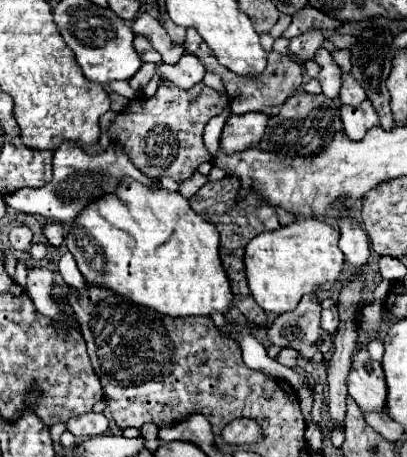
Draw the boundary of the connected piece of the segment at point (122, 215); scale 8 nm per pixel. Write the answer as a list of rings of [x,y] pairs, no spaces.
[[[124,177],[116,187],[116,199],[96,199],[86,205],[72,221],[68,233],[68,251],[74,255],[80,273],[86,281],[108,287],[122,297],[140,305],[152,307],[164,315],[210,315],[212,311],[226,313],[232,303],[230,283],[218,255],[218,229],[196,215],[180,193],[142,185]]]

